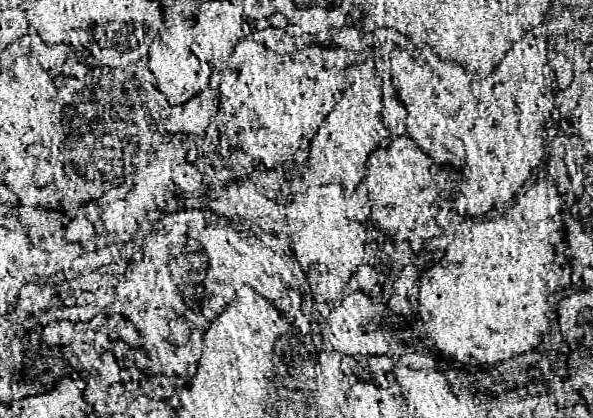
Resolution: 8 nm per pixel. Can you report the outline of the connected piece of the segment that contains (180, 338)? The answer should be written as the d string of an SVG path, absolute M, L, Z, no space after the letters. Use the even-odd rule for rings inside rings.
M182 318L170 320L164 338L166 338L166 342L170 342L174 346L184 346L190 340L190 326Z

